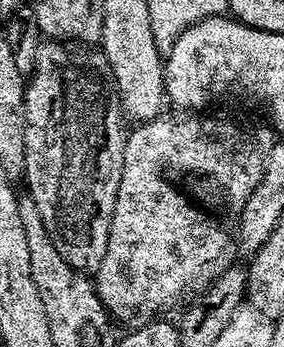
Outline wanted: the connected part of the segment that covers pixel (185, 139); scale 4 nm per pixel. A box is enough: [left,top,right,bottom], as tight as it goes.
[95,115,267,321]

